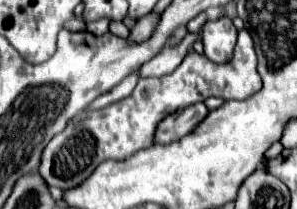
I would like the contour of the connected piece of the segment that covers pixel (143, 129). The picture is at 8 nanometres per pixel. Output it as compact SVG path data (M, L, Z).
M245 28L238 32L233 57L225 64L213 63L205 55L189 51L183 63L171 75L139 79L137 87L129 97L111 103L103 109L81 111L79 115L75 115L67 123L67 127L59 135L55 135L43 149L43 157L37 171L39 175L43 175L47 185L59 189L77 187L83 179L91 175L91 171L101 161L127 159L135 151L151 147L157 123L165 119L169 113L205 101L207 97L221 97L225 101L242 100L259 91L262 80L257 65L254 42Z

